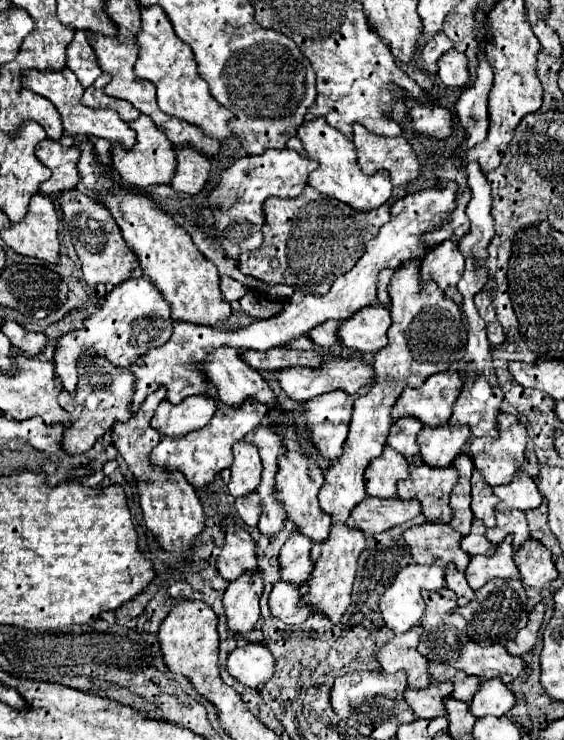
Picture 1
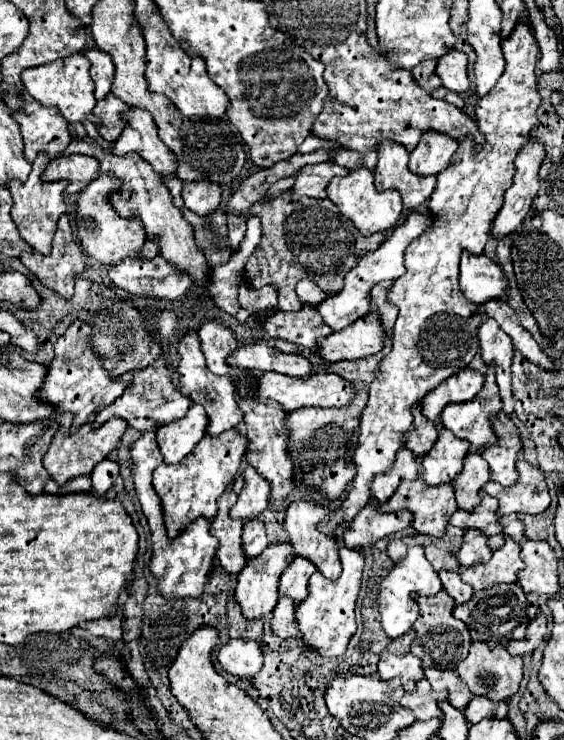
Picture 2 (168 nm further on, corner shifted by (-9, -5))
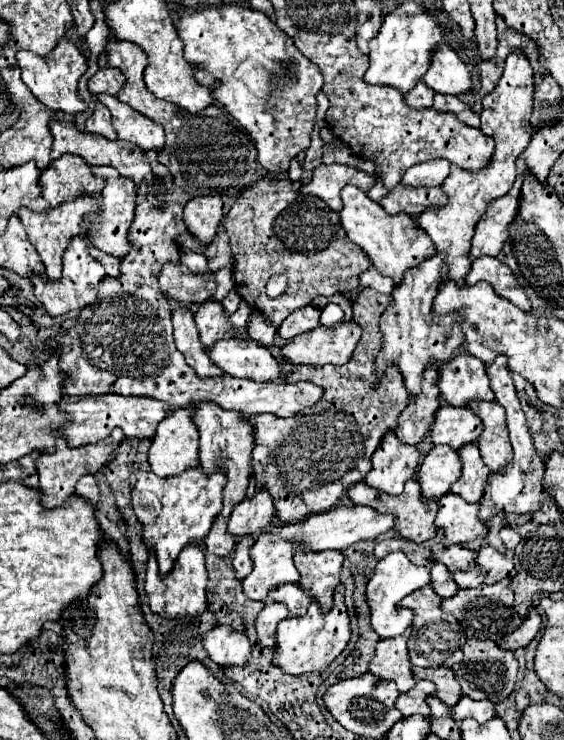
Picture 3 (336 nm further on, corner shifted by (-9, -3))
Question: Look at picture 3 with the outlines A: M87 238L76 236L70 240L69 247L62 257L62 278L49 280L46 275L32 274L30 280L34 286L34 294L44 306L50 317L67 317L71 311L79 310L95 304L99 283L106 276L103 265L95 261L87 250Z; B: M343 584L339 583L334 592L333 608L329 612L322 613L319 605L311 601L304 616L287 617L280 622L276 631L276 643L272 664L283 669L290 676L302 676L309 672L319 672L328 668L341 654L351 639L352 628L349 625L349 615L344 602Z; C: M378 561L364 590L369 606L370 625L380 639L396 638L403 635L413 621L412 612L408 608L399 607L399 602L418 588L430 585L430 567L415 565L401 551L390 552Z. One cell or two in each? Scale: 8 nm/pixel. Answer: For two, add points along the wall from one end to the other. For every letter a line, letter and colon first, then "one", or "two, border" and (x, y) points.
A: one
B: one
C: one

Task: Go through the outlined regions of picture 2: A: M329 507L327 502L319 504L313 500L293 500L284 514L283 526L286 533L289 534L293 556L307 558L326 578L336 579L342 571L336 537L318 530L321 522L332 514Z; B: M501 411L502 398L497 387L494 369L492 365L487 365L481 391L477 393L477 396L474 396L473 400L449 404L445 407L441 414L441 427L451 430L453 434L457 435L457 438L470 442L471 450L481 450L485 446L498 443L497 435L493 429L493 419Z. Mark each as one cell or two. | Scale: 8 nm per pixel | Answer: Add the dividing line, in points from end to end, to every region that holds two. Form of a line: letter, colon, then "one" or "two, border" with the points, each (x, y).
A: one
B: one

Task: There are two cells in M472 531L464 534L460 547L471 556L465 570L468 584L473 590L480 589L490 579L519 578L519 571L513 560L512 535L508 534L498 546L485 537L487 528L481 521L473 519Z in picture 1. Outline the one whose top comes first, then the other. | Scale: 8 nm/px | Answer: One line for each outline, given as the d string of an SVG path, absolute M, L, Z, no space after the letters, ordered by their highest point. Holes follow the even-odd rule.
M473 519L472 531L469 530L468 534L464 534L460 540L460 547L469 556L475 557L478 555L492 556L496 552L496 545L493 545L485 537L487 528L481 521Z
M512 535L496 546L496 552L492 556L478 555L471 557L465 570L468 584L473 590L480 589L490 579L513 579L519 578L519 571L513 560L514 546Z

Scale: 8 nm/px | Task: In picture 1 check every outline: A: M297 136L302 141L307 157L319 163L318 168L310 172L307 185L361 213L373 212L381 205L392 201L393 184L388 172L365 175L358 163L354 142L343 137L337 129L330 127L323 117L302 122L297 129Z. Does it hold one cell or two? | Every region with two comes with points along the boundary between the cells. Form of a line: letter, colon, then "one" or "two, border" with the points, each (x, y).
A: one

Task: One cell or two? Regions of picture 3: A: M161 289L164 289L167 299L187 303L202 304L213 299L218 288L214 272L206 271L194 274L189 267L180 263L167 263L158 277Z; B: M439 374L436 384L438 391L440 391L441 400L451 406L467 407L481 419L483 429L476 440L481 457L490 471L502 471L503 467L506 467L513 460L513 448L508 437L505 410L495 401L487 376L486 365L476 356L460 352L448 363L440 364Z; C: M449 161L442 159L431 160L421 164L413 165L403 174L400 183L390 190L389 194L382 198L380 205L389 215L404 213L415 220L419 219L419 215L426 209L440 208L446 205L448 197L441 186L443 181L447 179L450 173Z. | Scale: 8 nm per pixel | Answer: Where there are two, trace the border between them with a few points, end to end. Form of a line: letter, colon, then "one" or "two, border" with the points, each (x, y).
A: one
B: two, border (494, 401), (472, 399), (466, 406)
C: two, border (400, 183), (411, 187), (440, 187)

